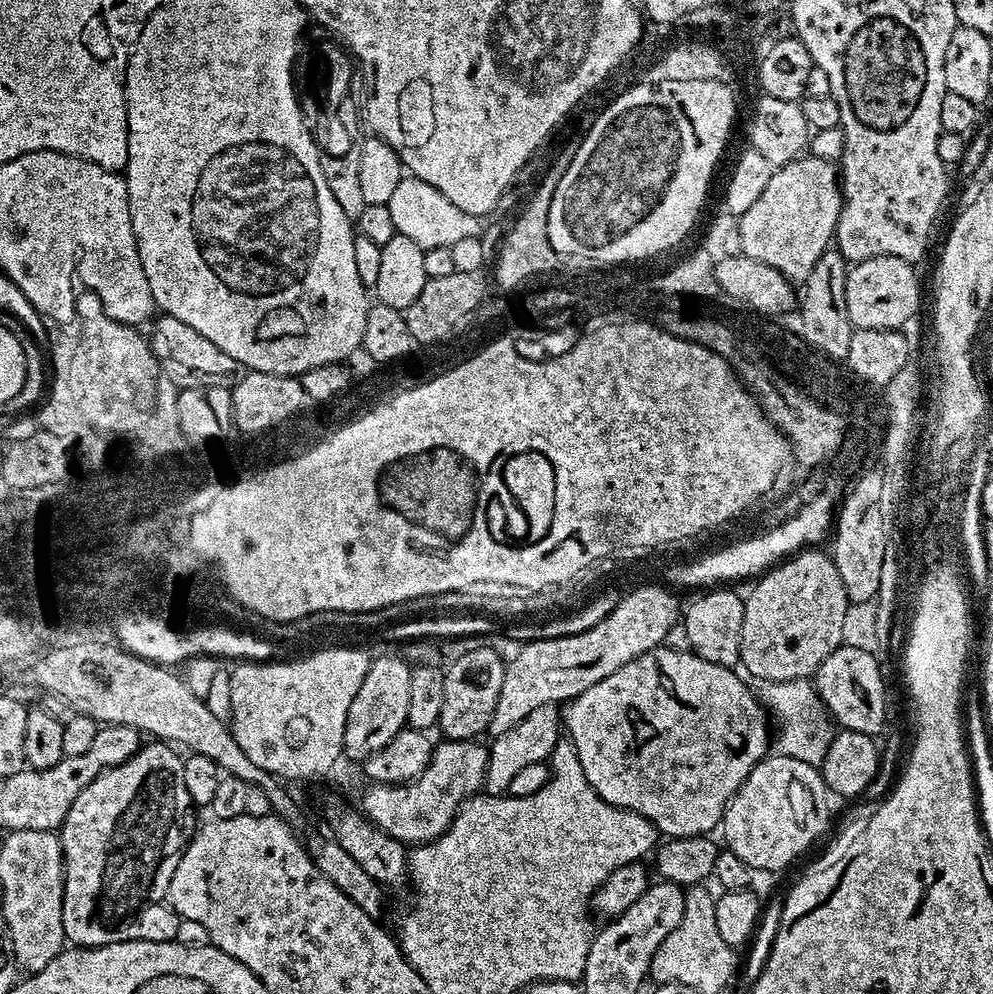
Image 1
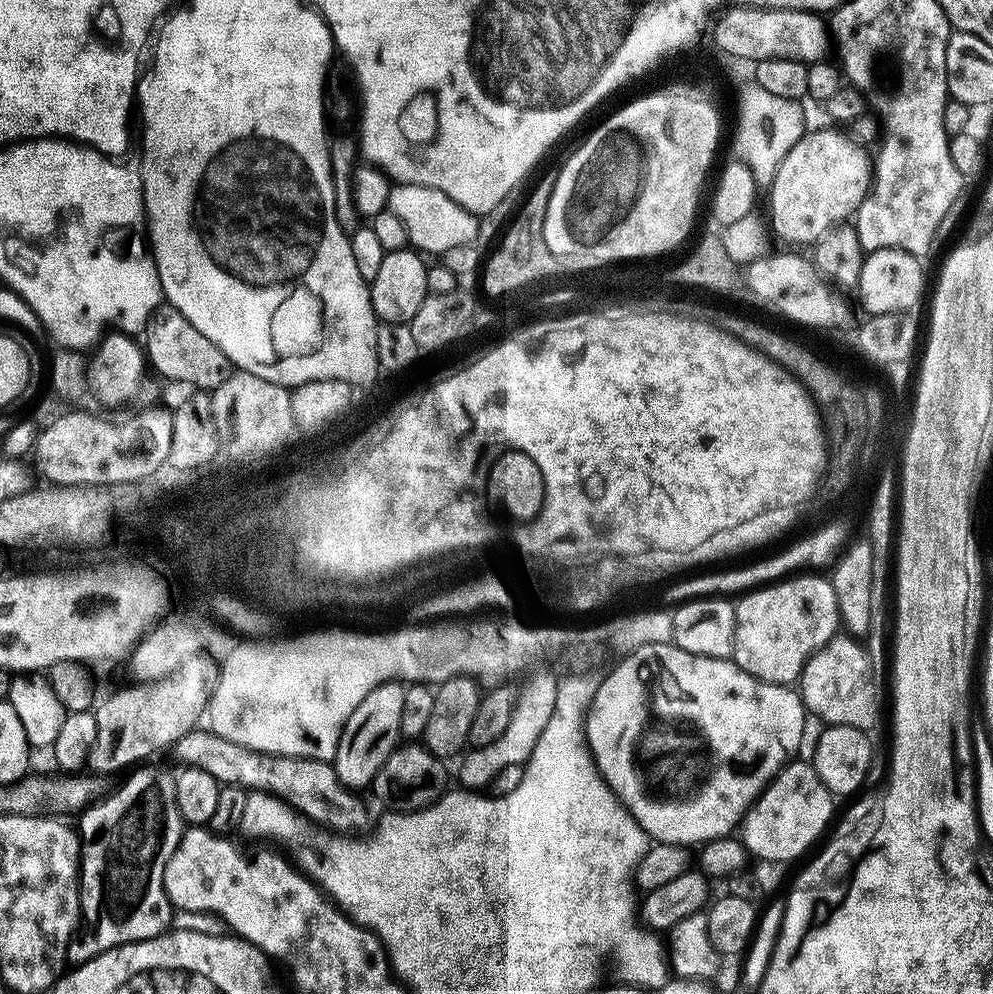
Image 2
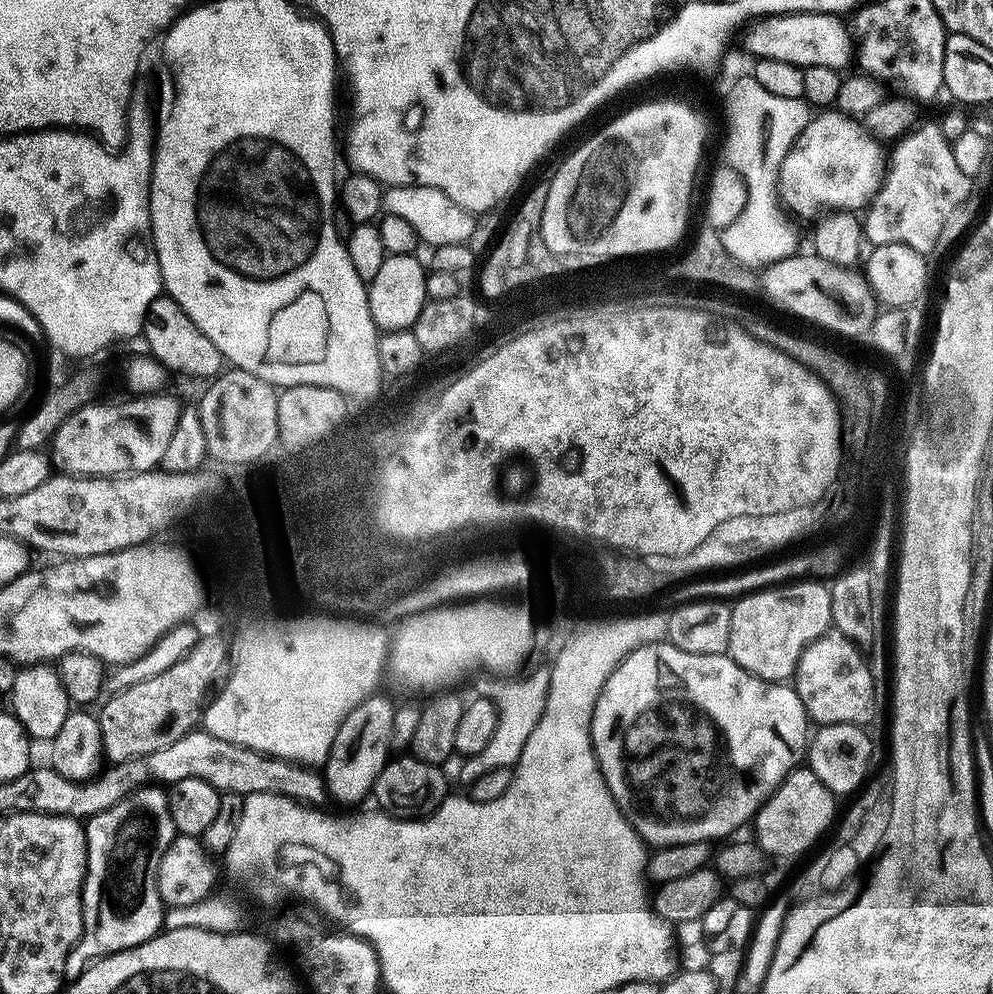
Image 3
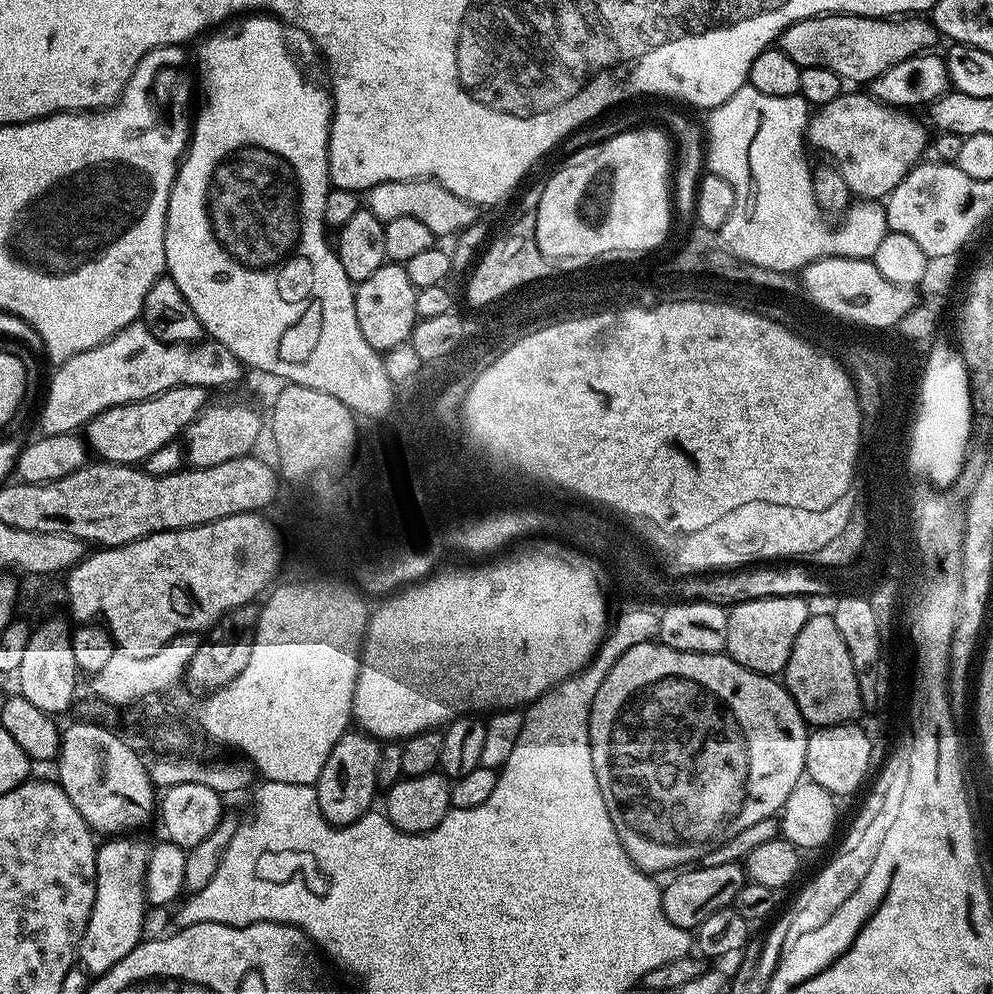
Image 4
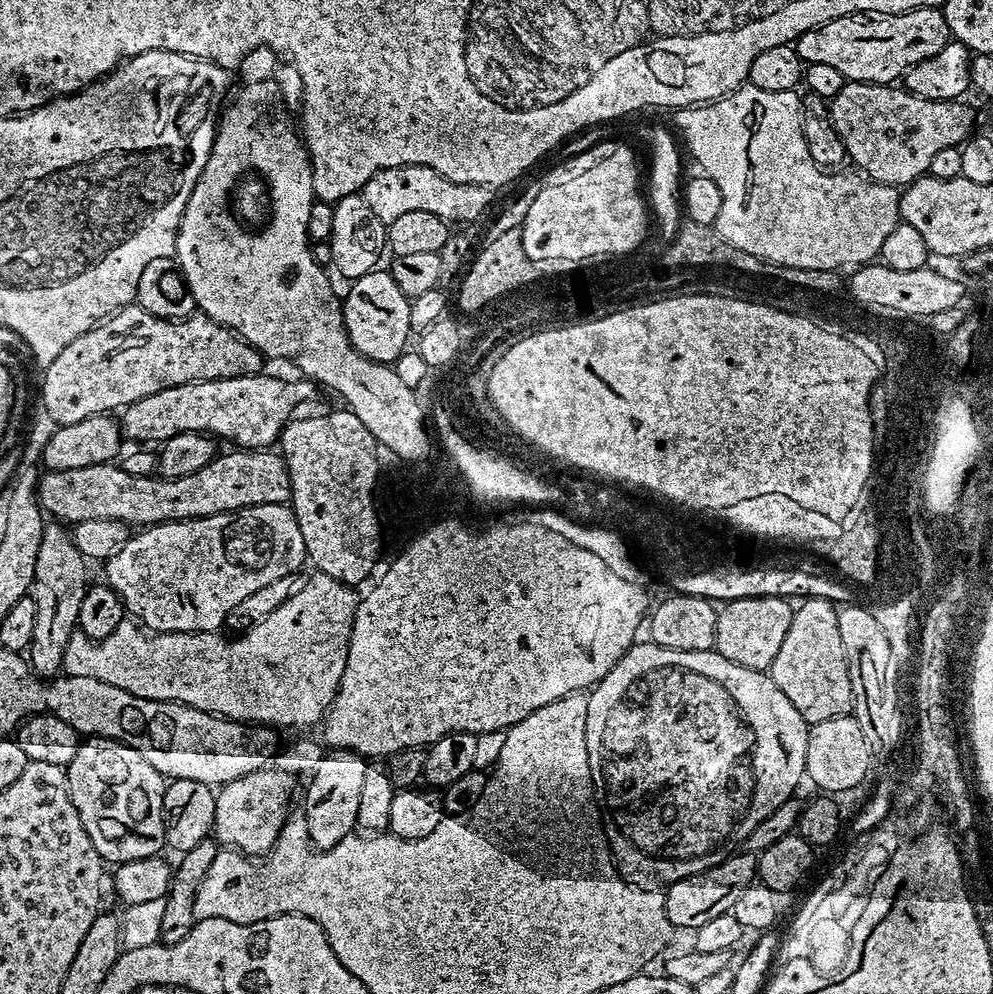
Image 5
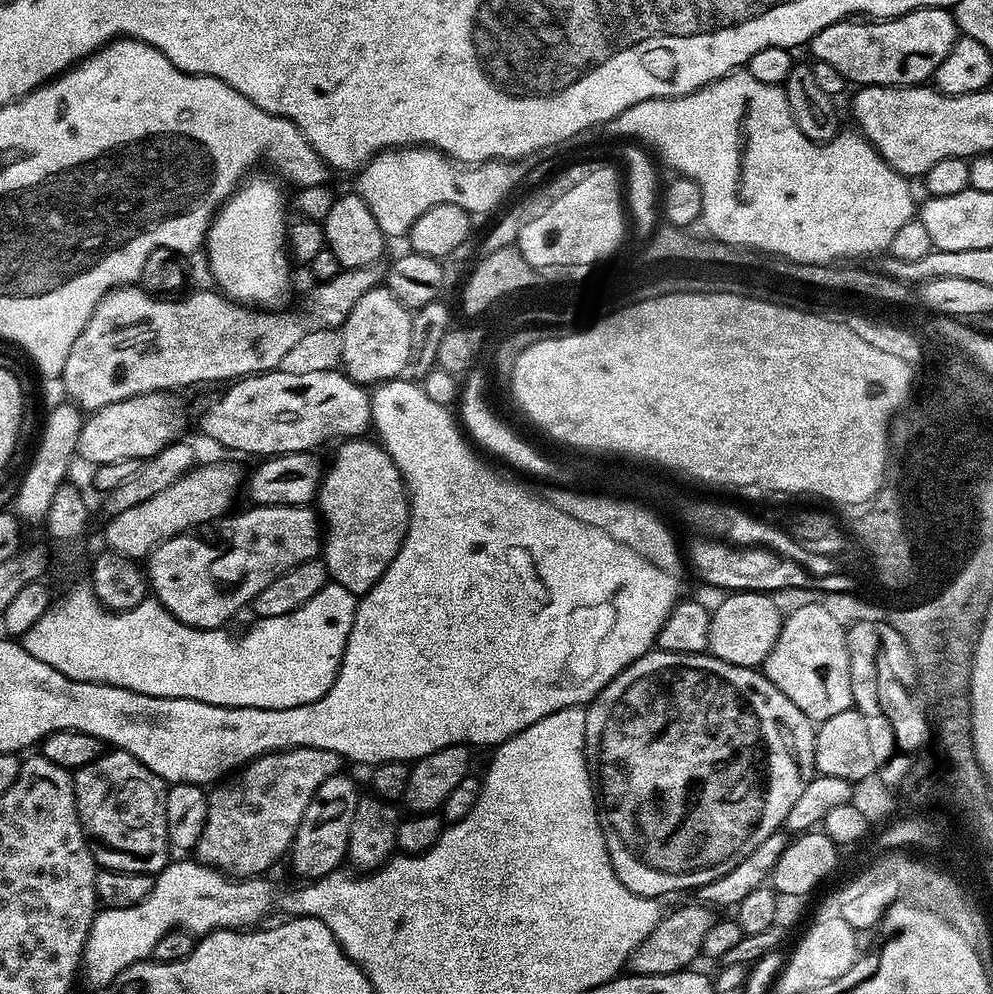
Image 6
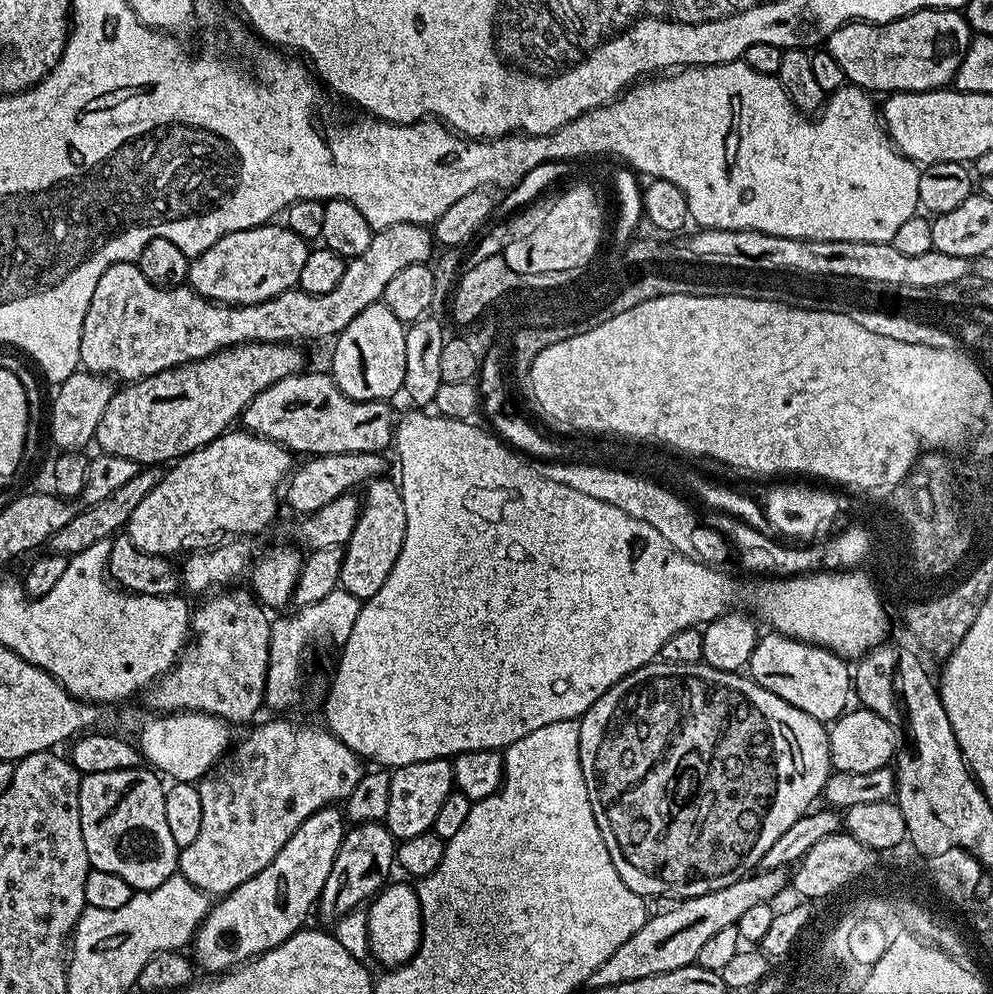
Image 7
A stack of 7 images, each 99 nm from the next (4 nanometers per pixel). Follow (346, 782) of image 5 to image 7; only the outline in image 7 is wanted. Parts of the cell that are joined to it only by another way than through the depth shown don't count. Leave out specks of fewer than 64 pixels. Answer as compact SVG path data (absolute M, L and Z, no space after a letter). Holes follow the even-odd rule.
M329 806L310 814L294 830L290 842L274 854L266 870L254 874L254 878L242 882L242 886L219 897L209 907L190 944L191 950L196 951L195 963L208 971L205 973L223 974L274 950L286 938L301 931L306 924L304 919L317 907L326 878L330 878L345 831L346 817L339 807Z

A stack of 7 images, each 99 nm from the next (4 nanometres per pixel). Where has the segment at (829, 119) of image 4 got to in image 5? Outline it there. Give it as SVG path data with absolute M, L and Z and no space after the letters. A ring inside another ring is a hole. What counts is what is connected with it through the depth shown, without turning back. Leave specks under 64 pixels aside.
M847 81L830 101L830 111L847 159L878 184L912 184L929 171L934 154L947 147L960 148L974 132L972 112L964 102L918 98L892 84Z

